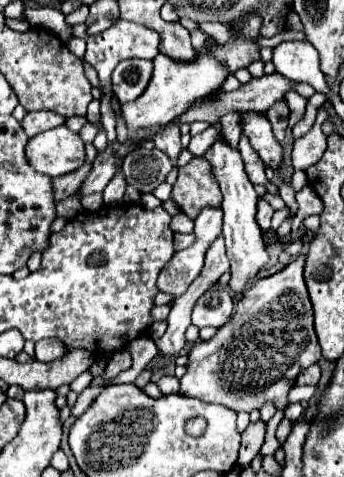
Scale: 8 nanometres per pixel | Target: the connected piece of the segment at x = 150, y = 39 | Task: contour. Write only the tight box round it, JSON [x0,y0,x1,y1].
[85,20,159,144]

